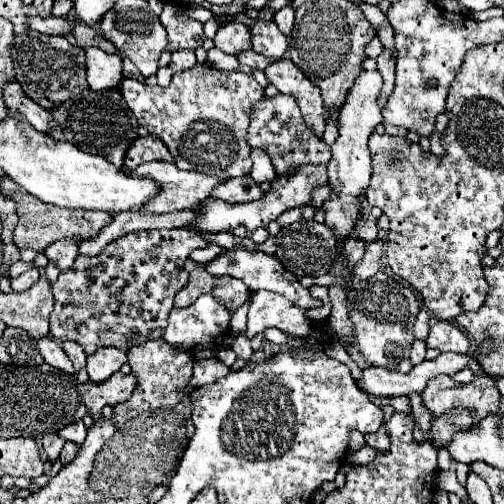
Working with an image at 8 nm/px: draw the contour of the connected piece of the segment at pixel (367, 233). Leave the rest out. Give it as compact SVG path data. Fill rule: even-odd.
M365 219L357 221L355 231L353 231L353 237L355 239L361 239L361 241L367 241L369 243L369 241L375 241L377 235L379 235L377 223L371 223L371 221L365 221Z

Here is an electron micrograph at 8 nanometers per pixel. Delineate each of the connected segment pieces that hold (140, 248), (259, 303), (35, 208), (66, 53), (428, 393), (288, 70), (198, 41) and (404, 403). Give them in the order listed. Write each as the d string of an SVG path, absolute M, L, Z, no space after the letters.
M153 229L129 233L107 245L97 257L77 255L69 271L63 271L53 285L55 309L51 313L51 335L59 341L75 341L87 355L101 347L117 347L129 351L147 339L159 339L165 331L167 317L173 309L173 297L187 283L187 271L183 269L185 259L193 249L209 245L203 237L191 229Z
M255 291L251 295L249 321L245 335L253 339L255 333L263 333L269 327L289 331L291 335L309 335L315 323L305 317L301 307L295 307L285 297L273 291Z
M9 177L1 179L1 191L3 195L11 197L17 203L17 215L19 215L19 223L15 227L13 233L13 243L19 249L33 249L33 251L43 251L47 245L59 241L59 239L75 239L77 243L81 241L89 241L89 237L95 237L105 225L109 225L109 221L113 221L113 215L109 213L89 213L85 209L61 209L43 201L37 201L37 197L29 197L29 193L25 193L25 189L21 189L19 185L13 185L13 181L9 181Z
M27 31L15 41L15 79L25 95L45 109L55 109L57 103L73 99L83 89L89 89L85 79L85 53L71 45L65 37L51 37Z
M447 375L433 377L423 389L421 399L435 417L451 407L467 407L475 413L475 423L491 413L497 413L501 403L495 381L487 375L477 377L473 383L467 385L457 385Z
M279 59L265 69L265 75L271 85L277 87L279 93L289 93L297 99L305 125L317 135L323 135L327 113L317 85L313 85L299 67L295 67L289 59Z
M167 3L159 19L161 19L161 25L167 29L167 35L169 35L169 43L167 43L169 51L195 49L195 47L203 45L203 41L205 41L203 23L187 17L175 5Z
M369 395L370 400L376 406L384 406L384 405L391 405L397 412L404 412L405 414L409 415L411 419L413 419L415 423L415 419L413 415L411 415L411 410L409 407L409 399L406 396L397 396L397 397L375 397Z

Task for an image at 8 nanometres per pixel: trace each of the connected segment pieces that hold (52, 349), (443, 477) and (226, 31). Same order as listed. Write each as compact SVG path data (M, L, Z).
M43 337L43 339L37 341L37 347L39 347L39 351L41 351L45 363L49 363L51 367L61 369L61 371L65 371L65 373L75 373L75 371L73 371L73 363L69 361L69 357L65 355L65 351L61 349L61 345L59 345L57 341Z
M451 460L452 468L450 467L448 470L440 471L438 473L438 482L436 486L439 490L443 490L446 492L454 492L458 495L458 497L464 501L468 499L468 494L466 489L460 485L456 477L456 466L457 462Z
M227 23L219 27L213 41L217 49L229 55L237 55L241 51L251 49L251 33L249 33L249 27L245 27L243 23Z

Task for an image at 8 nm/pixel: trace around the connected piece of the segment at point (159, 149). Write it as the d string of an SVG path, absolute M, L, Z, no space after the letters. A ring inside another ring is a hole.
M145 135L139 137L137 141L133 141L133 145L129 147L129 153L125 153L125 167L127 169L137 169L141 163L147 161L167 161L173 163L173 155L169 153L169 149L165 147L165 143L153 135Z

